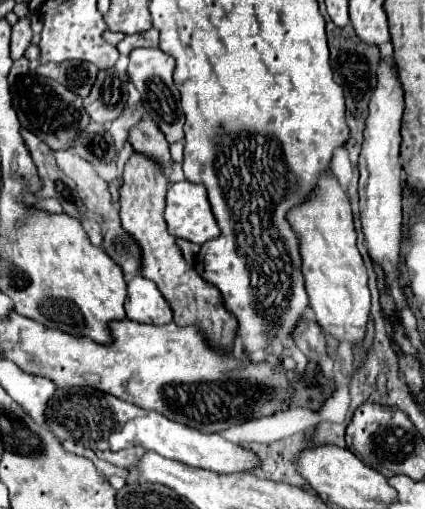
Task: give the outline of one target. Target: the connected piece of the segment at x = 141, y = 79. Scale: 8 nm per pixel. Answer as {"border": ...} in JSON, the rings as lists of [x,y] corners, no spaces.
{"border":[[[141,47],[141,49],[133,49],[129,53],[127,75],[133,81],[133,85],[139,89],[139,93],[143,95],[145,111],[159,125],[159,129],[163,131],[163,135],[169,143],[183,139],[183,123],[185,123],[185,113],[181,109],[179,91],[173,83],[173,69],[175,69],[173,57],[169,57],[167,53],[163,53],[157,47],[147,47],[147,49]]]}

